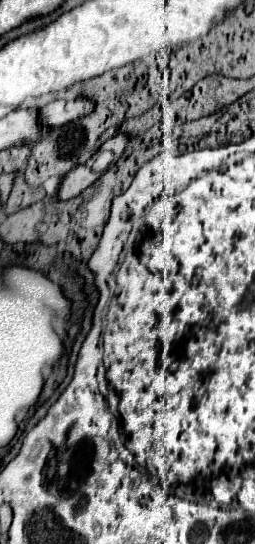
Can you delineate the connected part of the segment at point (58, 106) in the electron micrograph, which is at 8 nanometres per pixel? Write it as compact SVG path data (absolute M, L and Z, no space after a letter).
M74 98L74 100L56 100L42 108L42 124L48 128L58 128L74 118L82 118L96 110L96 104L90 98Z

